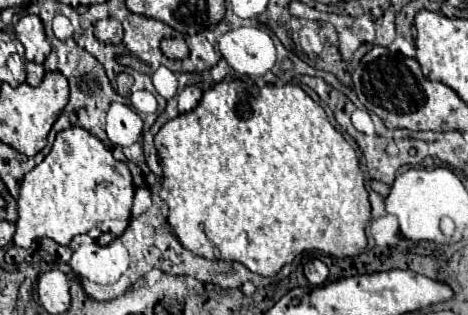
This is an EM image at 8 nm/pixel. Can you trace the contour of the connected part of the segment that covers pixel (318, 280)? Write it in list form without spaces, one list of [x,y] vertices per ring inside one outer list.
[[[313,259],[309,261],[305,267],[303,267],[303,273],[307,277],[309,283],[313,286],[322,285],[327,277],[329,277],[329,269],[323,261],[319,259]]]

